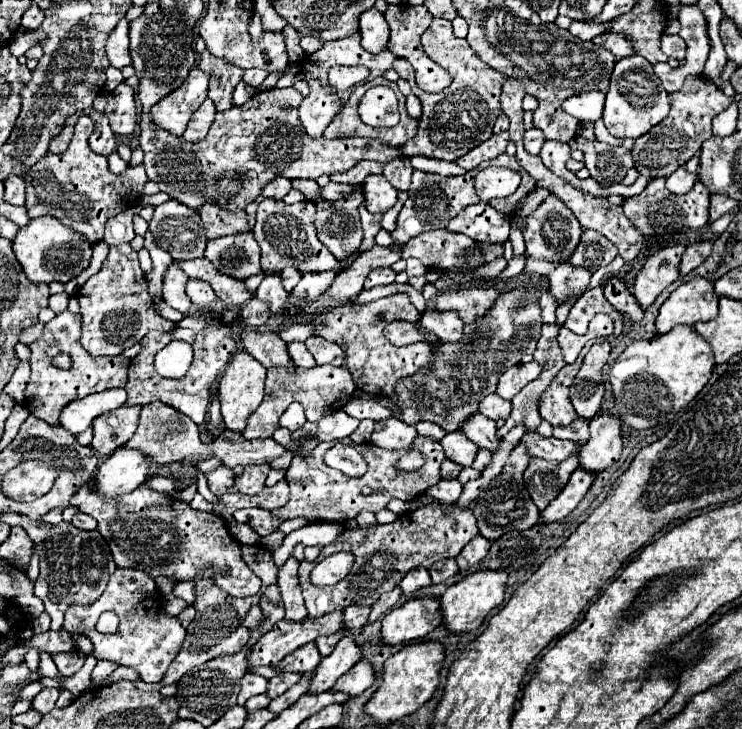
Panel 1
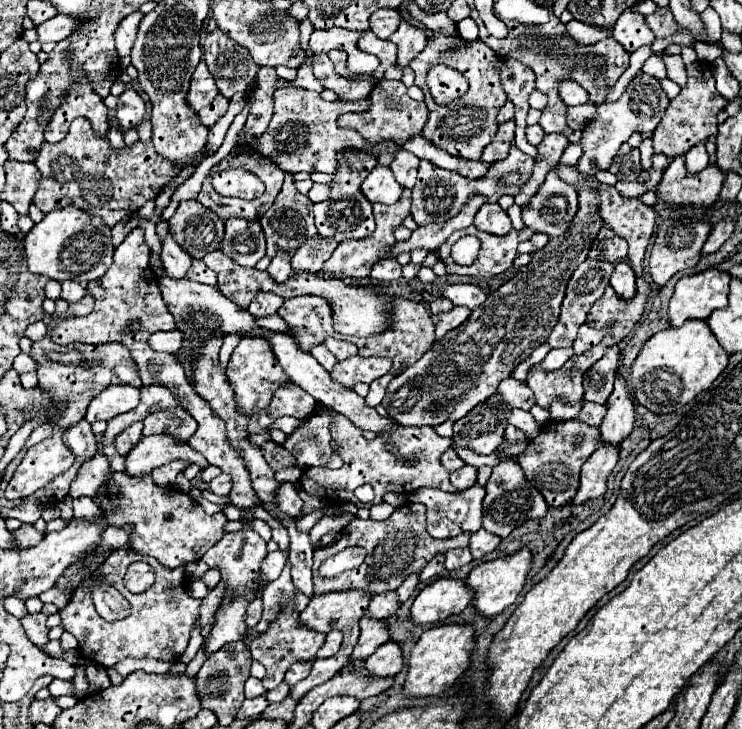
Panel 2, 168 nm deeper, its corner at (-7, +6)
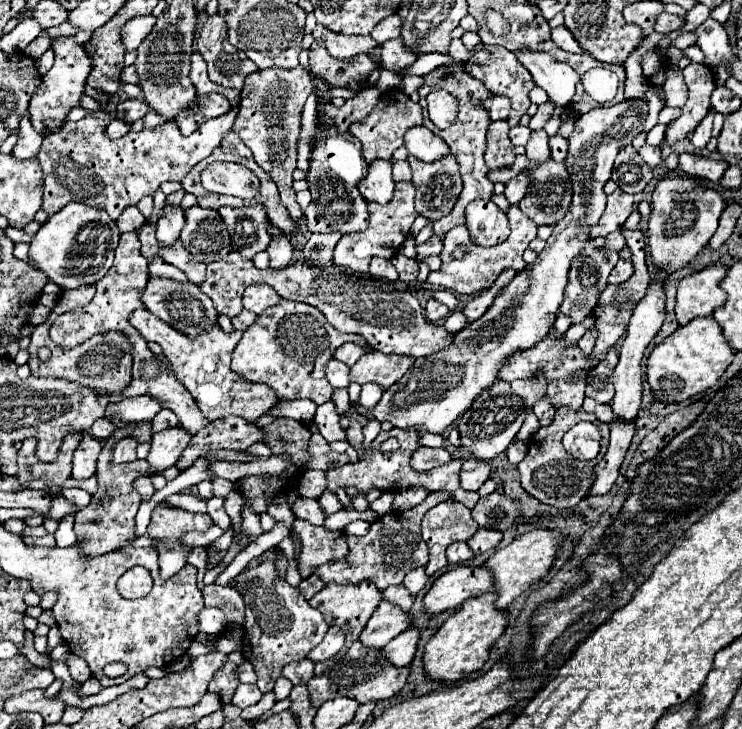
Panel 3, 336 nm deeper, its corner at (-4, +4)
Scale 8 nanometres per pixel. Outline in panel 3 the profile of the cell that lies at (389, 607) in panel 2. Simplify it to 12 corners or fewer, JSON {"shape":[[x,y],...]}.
{"shape":[[403,585],[387,587],[383,601],[397,605],[401,611],[409,611],[413,595]]}

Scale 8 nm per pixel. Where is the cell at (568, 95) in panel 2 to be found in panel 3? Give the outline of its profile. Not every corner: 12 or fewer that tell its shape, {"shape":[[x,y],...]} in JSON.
{"shape":[[519,51],[535,85],[567,107],[581,77],[545,53]]}

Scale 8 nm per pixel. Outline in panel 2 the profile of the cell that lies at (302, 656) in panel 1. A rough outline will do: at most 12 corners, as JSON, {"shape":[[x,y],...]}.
{"shape":[[288,603],[250,641],[270,691],[296,661],[312,661],[324,633],[306,629]]}

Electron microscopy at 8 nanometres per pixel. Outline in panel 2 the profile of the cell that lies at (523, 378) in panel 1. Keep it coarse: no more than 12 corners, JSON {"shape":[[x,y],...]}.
{"shape":[[552,349],[542,367],[546,371],[560,369],[570,357],[574,349]]}

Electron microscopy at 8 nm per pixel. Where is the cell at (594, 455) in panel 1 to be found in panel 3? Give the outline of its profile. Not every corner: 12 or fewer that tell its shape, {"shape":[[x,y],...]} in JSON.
{"shape":[[659,279],[637,303],[613,371],[617,421],[633,421],[641,405],[641,359],[663,325]]}

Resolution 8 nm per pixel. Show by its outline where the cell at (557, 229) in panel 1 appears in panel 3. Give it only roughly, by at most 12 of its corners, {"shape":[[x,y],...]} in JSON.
{"shape":[[551,159],[533,171],[519,209],[557,225],[569,209],[571,179]]}

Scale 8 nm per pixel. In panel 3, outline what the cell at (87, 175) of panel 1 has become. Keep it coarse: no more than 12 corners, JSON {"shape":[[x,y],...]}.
{"shape":[[237,107],[189,137],[167,121],[109,139],[95,111],[43,139],[47,215],[79,201],[115,221],[181,181]]}

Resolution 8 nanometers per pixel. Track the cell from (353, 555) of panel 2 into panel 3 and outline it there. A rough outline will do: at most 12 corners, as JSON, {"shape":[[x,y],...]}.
{"shape":[[295,519],[303,553],[299,573],[341,561],[349,553],[345,535]]}

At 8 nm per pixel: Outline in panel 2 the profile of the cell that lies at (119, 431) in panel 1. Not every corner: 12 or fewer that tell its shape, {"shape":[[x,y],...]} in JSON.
{"shape":[[142,421],[128,427],[116,439],[120,455],[142,439]]}

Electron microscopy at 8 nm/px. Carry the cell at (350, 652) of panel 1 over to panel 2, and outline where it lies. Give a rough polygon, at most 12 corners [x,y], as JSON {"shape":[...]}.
{"shape":[[360,621],[360,639],[354,659],[370,657],[380,645],[390,641],[384,621]]}

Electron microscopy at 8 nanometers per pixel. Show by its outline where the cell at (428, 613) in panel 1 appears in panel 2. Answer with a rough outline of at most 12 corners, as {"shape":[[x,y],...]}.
{"shape":[[462,579],[426,585],[412,605],[418,625],[462,613],[474,595]]}

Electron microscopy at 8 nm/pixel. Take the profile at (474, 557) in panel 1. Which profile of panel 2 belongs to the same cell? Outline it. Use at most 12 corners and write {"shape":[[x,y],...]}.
{"shape":[[478,529],[470,537],[474,559],[500,545],[500,537]]}

